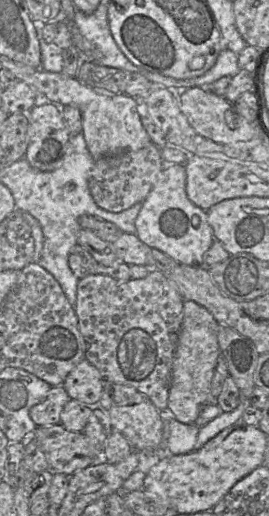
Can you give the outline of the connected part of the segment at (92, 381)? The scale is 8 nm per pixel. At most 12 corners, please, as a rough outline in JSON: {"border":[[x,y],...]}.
{"border":[[83,359],[62,387],[70,399],[96,406],[103,384]]}

